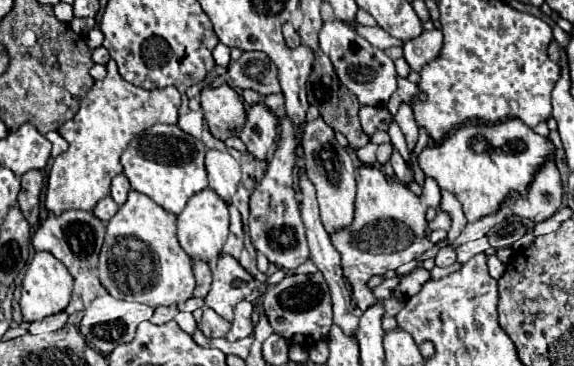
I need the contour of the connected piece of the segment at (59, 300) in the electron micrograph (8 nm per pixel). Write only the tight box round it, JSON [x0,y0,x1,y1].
[21,252,73,322]

